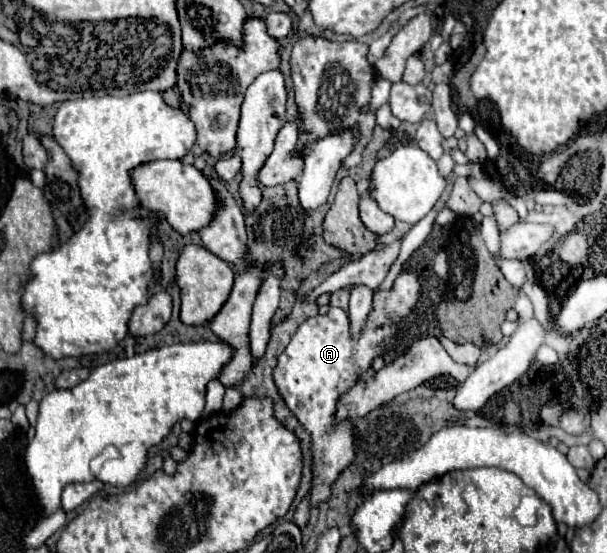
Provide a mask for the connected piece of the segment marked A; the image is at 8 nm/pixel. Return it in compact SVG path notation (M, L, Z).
M399 273L399 277L395 279L393 287L387 289L387 291L379 291L375 293L373 297L373 309L369 313L369 321L367 321L367 327L363 329L361 337L359 339L351 339L349 337L349 317L343 309L339 307L333 307L329 309L327 315L317 315L317 317L311 317L307 319L299 329L297 333L293 335L291 343L287 345L287 349L281 353L279 357L279 363L275 367L275 383L279 387L279 393L283 395L287 407L299 417L299 421L305 425L305 429L311 433L311 439L313 439L313 487L311 487L311 507L317 507L321 501L327 501L329 495L331 495L331 481L335 481L335 477L347 467L351 465L351 445L353 445L353 425L351 421L341 421L341 423L335 423L335 405L337 405L337 399L347 391L351 389L357 381L361 381L363 377L367 377L367 369L371 367L373 359L377 355L383 355L393 343L393 333L397 331L399 323L405 319L405 315L409 315L409 311L415 307L419 299L419 281L417 281L417 275L415 273Z

